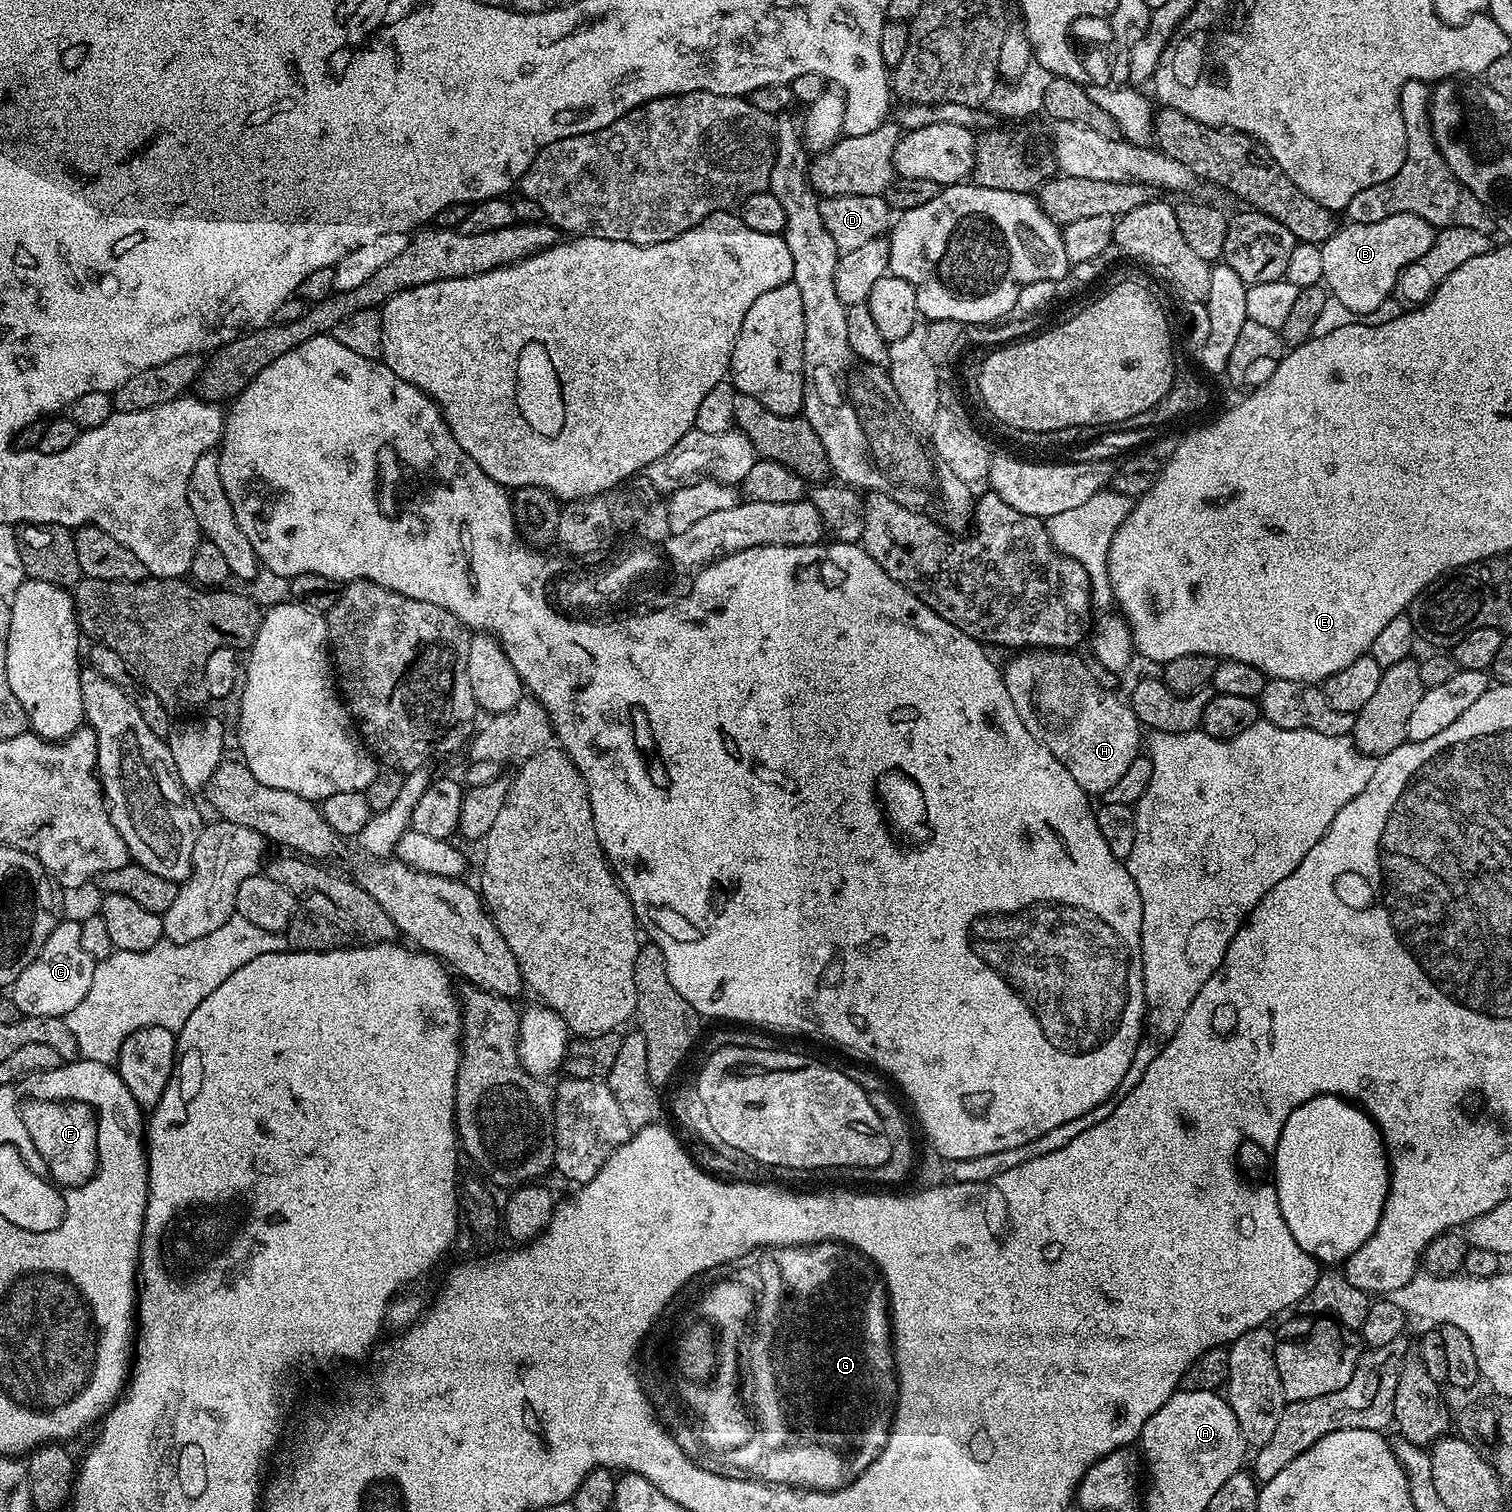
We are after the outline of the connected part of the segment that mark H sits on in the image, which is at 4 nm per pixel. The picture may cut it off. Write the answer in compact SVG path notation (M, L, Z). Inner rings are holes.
M1024 650L1014 657L1008 665L1003 665L1004 681L1006 690L1010 690L1010 700L1014 702L1014 708L1018 710L1018 716L1041 742L1070 770L1070 775L1082 790L1089 794L1103 794L1126 774L1130 762L1134 762L1136 756L1142 752L1142 725L1140 719L1132 713L1131 707L1108 708L1105 712L1096 712L1092 716L1092 704L1104 704L1108 696L1092 681L1092 676L1088 673L1088 668L1079 660L1072 656L1068 650Z

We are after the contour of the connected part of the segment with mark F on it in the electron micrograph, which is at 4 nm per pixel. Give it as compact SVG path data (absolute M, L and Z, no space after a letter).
M30 1090L21 1103L20 1117L28 1131L31 1147L40 1156L40 1164L52 1171L57 1185L77 1191L85 1188L99 1173L102 1110L92 1104L92 1100L76 1100L76 1096L44 1096L44 1092Z

